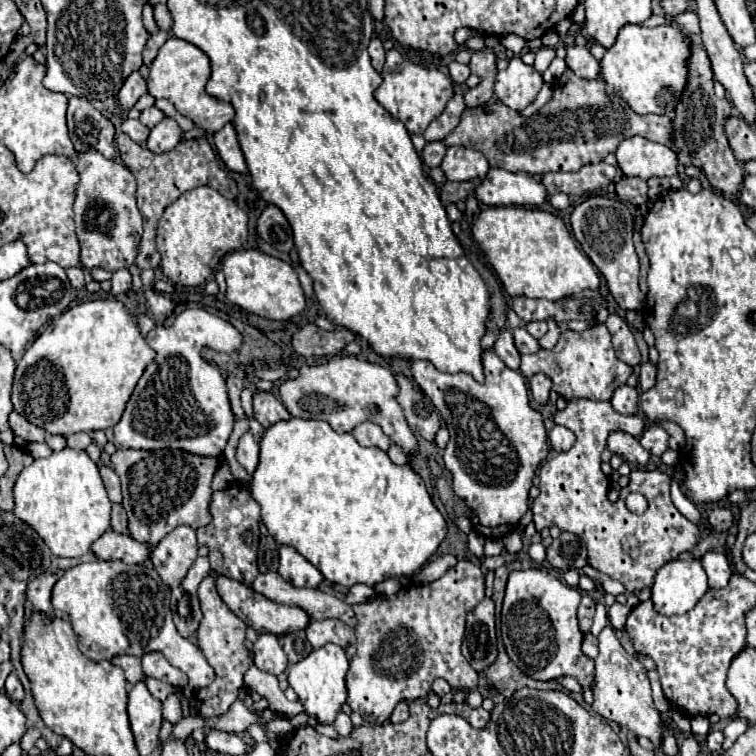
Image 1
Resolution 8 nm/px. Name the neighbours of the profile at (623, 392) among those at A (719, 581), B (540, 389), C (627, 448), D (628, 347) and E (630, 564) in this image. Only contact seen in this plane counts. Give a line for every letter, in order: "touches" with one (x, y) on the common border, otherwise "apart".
A: apart
B: apart
C: apart
D: apart
E: touches (620, 412)

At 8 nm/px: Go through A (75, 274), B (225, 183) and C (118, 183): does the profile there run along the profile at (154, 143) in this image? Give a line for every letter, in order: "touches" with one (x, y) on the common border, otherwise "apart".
A: apart
B: touches (162, 152)
C: apart

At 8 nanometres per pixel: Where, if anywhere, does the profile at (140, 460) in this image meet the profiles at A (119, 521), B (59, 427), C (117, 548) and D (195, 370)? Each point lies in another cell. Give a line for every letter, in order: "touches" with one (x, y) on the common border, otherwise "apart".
A: touches (126, 517)
B: apart
C: touches (140, 541)
D: touches (170, 448)

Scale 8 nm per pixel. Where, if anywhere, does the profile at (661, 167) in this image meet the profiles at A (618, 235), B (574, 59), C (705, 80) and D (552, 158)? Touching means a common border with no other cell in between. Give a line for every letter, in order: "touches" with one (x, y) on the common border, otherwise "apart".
A: apart
B: apart
C: touches (674, 154)
D: touches (643, 138)

